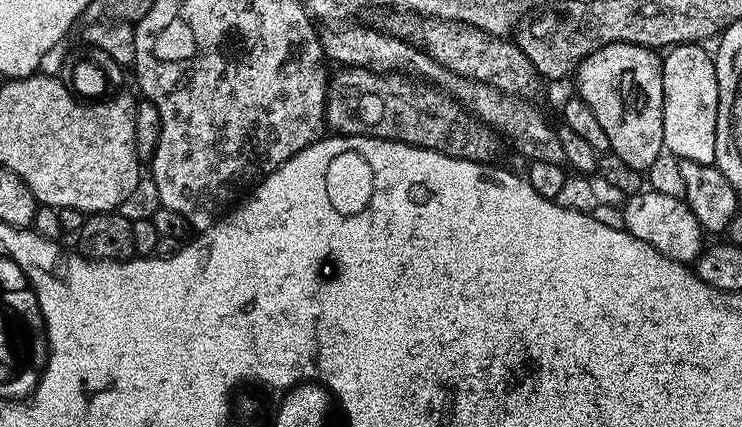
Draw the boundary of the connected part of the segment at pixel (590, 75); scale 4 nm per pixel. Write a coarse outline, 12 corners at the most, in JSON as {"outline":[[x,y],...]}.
{"outline":[[611,44],[574,73],[611,153],[646,170],[665,151],[662,60]]}

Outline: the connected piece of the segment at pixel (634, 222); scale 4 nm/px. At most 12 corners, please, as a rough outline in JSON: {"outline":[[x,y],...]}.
{"outline":[[627,197],[622,227],[658,254],[691,265],[706,233],[685,200]]}

